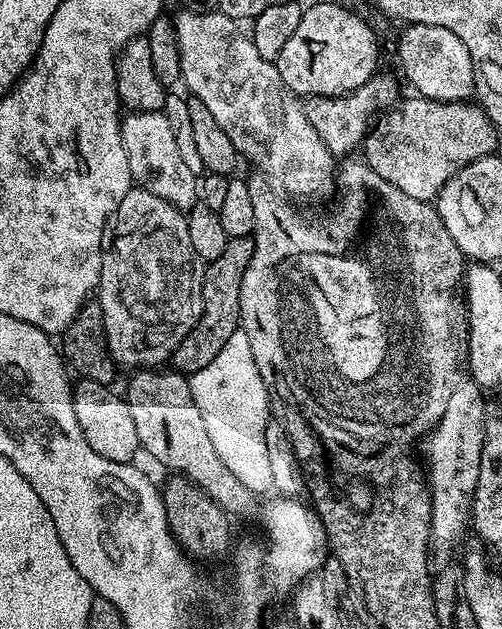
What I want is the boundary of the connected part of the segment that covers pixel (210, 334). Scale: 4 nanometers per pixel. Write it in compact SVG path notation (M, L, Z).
M250 237L229 239L226 250L218 261L207 264L204 268L204 308L194 325L194 329L174 349L170 360L173 371L190 377L198 373L198 369L206 369L218 353L222 353L222 345L230 341L230 337L240 326L240 286L246 273L246 265L250 265L250 257L254 253L254 241Z

